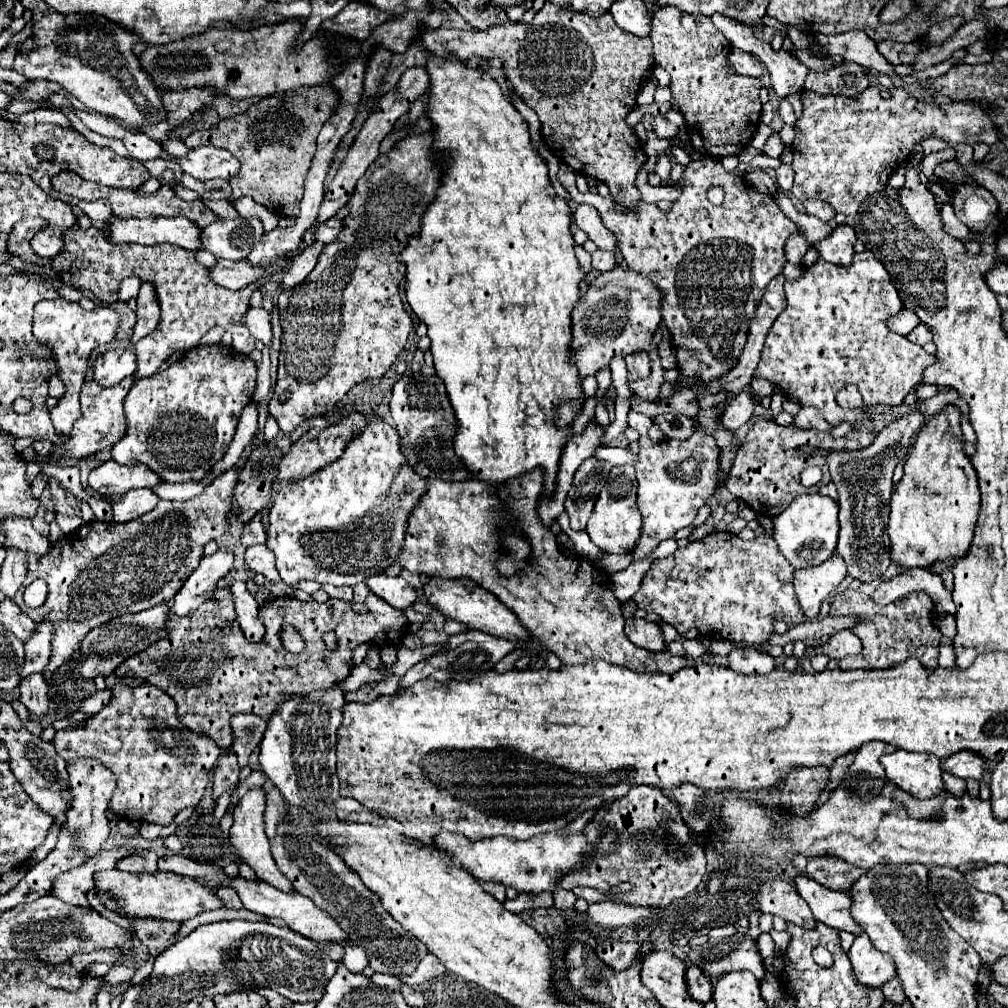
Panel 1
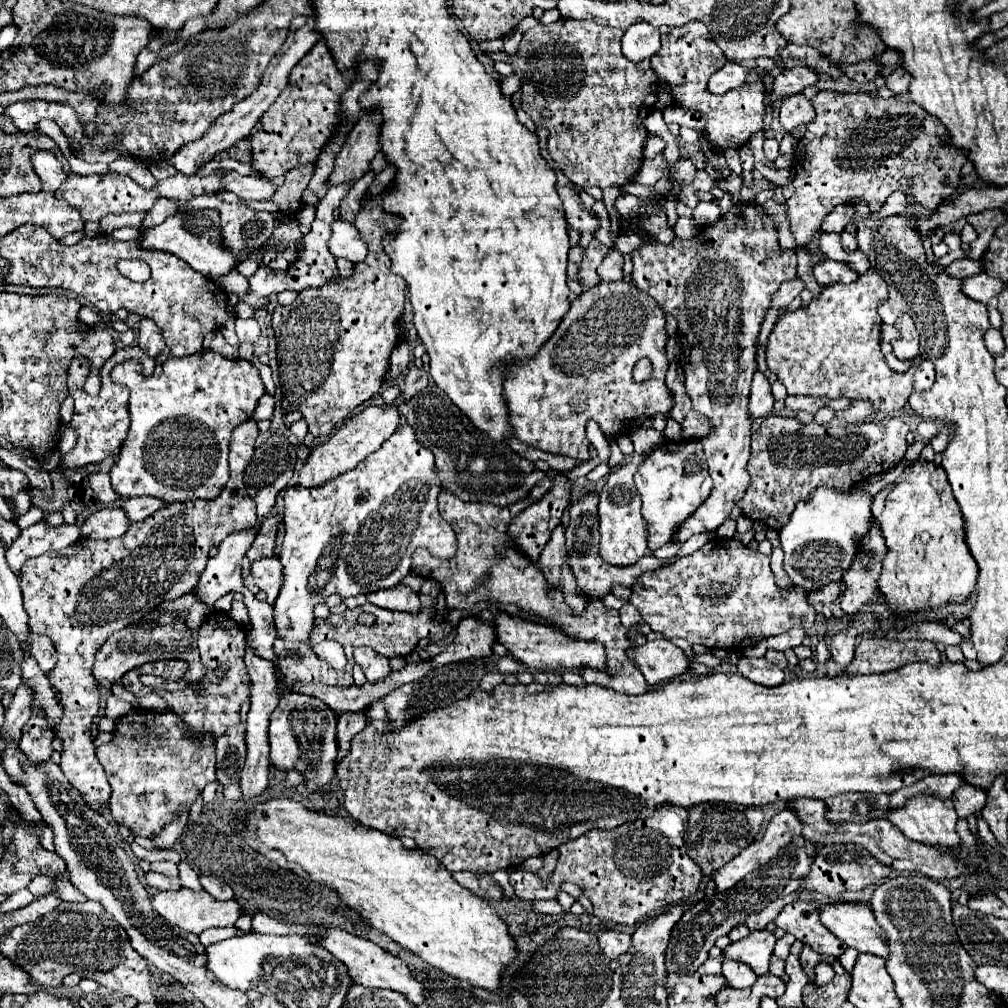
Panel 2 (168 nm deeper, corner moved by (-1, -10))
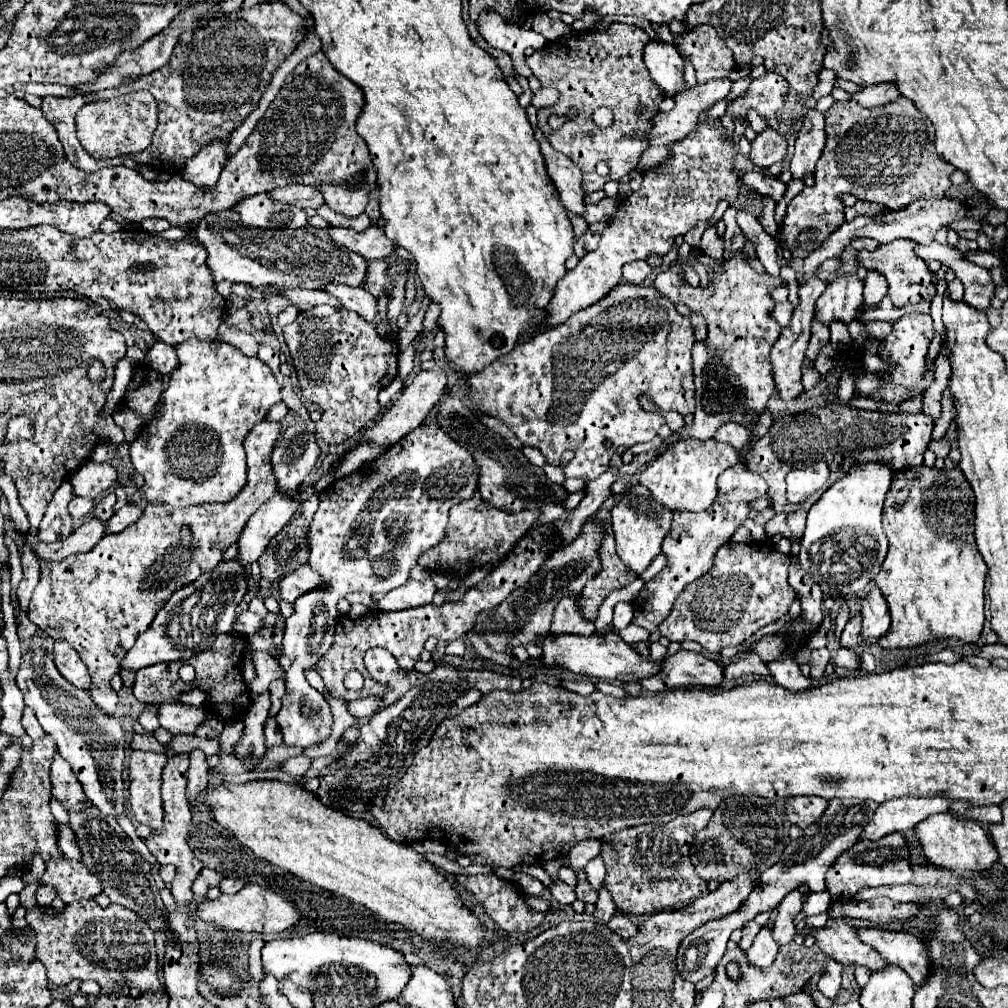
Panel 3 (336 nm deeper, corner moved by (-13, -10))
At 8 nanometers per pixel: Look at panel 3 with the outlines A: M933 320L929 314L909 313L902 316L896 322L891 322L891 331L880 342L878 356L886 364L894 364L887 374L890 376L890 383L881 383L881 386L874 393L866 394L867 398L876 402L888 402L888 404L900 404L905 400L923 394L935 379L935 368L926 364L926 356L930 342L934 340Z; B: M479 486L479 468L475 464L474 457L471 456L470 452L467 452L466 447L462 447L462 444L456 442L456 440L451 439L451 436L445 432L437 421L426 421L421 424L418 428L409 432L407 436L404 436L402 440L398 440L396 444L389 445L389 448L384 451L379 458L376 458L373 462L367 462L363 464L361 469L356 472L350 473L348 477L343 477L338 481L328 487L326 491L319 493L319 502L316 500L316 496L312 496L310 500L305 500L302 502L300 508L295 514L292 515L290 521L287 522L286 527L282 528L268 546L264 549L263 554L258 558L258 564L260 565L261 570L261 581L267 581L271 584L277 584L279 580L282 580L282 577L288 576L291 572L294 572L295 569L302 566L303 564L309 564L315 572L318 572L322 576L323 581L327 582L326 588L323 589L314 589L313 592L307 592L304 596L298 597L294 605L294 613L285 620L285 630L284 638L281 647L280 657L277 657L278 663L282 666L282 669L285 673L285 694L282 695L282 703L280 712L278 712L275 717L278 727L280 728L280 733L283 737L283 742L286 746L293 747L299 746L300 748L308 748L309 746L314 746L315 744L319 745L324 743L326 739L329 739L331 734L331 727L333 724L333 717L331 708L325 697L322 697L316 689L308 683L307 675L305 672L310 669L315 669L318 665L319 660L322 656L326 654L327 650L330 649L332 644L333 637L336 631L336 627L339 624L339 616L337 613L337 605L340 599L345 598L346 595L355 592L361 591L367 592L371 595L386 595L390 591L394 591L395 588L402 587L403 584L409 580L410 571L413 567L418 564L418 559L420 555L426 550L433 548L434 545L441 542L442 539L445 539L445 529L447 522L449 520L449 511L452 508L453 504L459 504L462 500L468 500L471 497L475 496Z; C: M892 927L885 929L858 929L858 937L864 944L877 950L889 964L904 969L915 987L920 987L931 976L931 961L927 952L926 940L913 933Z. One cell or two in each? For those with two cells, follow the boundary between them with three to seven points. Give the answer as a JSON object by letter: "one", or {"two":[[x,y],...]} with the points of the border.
{"A":"one","B":{"two":[[319,502],[306,533],[306,542],[308,544],[307,563]]},"C":"one"}

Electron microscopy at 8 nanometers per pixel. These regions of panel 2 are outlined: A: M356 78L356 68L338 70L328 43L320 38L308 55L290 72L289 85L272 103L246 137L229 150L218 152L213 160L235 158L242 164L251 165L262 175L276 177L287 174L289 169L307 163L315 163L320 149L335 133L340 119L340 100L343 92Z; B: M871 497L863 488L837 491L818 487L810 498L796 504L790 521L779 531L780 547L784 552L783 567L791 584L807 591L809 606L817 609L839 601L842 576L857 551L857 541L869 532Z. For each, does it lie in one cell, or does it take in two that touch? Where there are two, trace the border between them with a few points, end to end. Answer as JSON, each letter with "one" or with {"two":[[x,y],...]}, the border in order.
{"A":{"two":[[249,137],[251,151],[252,164]]},"B":{"two":[[841,581],[828,582],[807,591]]}}

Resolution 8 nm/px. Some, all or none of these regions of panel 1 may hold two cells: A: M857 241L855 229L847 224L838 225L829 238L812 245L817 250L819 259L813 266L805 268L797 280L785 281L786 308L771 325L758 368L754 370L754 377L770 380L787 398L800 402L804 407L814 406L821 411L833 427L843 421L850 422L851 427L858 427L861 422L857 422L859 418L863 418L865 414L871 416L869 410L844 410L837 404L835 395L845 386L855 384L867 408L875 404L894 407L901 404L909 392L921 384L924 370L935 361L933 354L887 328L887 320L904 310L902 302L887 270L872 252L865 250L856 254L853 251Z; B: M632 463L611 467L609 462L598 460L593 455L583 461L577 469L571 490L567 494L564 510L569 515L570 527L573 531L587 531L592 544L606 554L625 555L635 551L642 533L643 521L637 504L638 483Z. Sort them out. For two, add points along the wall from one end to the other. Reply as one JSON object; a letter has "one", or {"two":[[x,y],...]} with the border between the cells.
{"A":{"two":[[855,253],[852,261],[846,266],[836,265],[824,259],[819,259]]},"B":{"two":[[612,467],[598,492],[593,509],[586,521],[586,530]]}}

